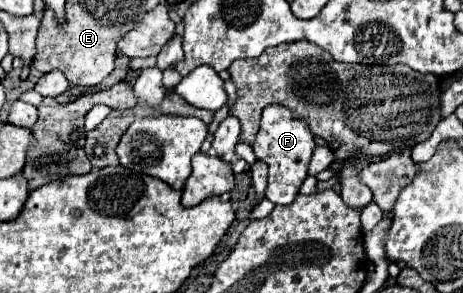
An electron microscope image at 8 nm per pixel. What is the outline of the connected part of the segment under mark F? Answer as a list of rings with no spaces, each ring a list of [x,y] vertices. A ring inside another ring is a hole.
[[[270,104],[264,108],[260,130],[254,140],[254,154],[258,160],[268,164],[268,186],[266,186],[264,196],[272,204],[294,202],[304,178],[308,176],[308,164],[310,164],[314,146],[316,146],[314,134],[306,128],[302,120],[294,118],[294,114],[288,108],[280,104]]]

